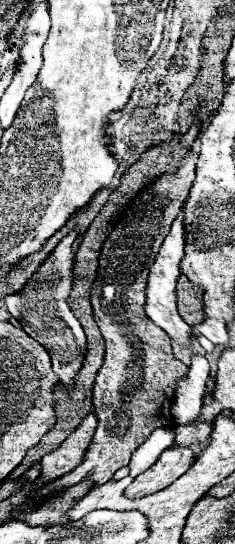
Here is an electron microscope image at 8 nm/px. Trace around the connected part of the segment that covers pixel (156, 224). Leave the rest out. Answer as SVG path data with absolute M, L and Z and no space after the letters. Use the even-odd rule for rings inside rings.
M187 148L173 174L163 174L139 190L139 194L113 222L113 228L101 246L99 270L91 286L93 316L105 340L105 362L97 372L93 386L93 406L99 418L97 432L83 464L57 478L53 488L41 490L41 494L29 500L29 504L53 494L55 490L65 490L83 478L93 480L93 486L111 480L121 466L129 464L131 454L149 438L155 428L175 426L175 420L171 420L171 402L177 380L187 376L187 366L173 356L169 336L151 324L151 320L147 320L145 286L149 268L155 262L173 220L189 196L195 178L195 164L197 154ZM105 286L115 288L113 300L105 300L101 296Z

